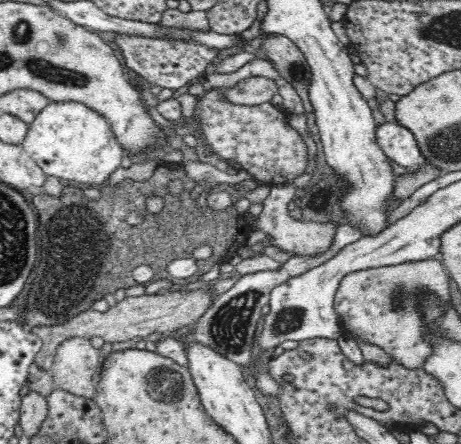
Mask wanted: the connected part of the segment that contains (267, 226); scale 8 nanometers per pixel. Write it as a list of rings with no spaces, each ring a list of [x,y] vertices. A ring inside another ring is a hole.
[[[293,182],[275,184],[271,186],[269,194],[263,200],[263,209],[258,218],[251,225],[251,230],[262,230],[271,236],[272,247],[293,254],[317,254],[321,257],[333,241],[333,234],[337,230],[335,223],[314,223],[293,219],[287,213],[287,204],[297,195],[297,188]]]

